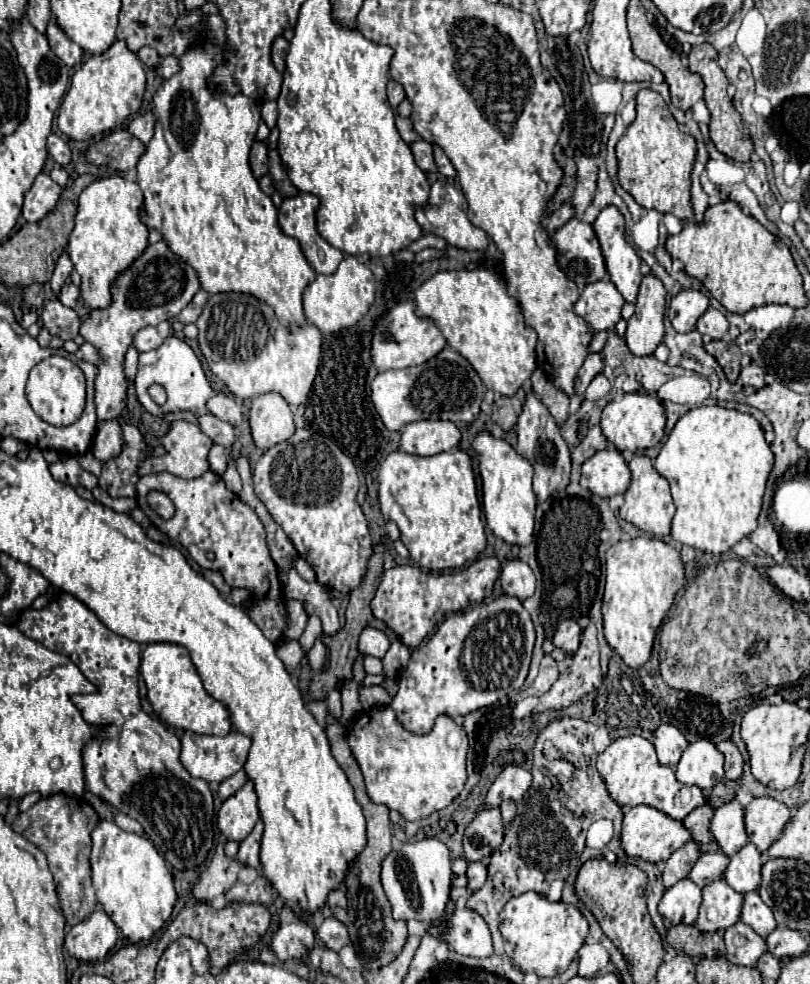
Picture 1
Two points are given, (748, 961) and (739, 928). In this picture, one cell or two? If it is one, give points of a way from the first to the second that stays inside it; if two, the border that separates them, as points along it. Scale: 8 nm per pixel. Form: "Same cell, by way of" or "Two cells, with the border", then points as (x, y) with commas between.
Same cell, by way of (752, 948), (755, 938)

